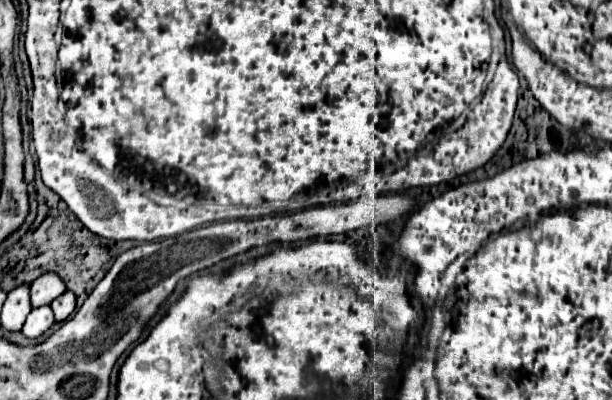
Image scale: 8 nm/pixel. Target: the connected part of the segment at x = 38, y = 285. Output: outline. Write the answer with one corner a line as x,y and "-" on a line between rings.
54,271
42,273
38,279
32,281
32,289
30,289
32,307
52,303
58,295
62,295
62,291
66,291
66,283
58,273
54,273

